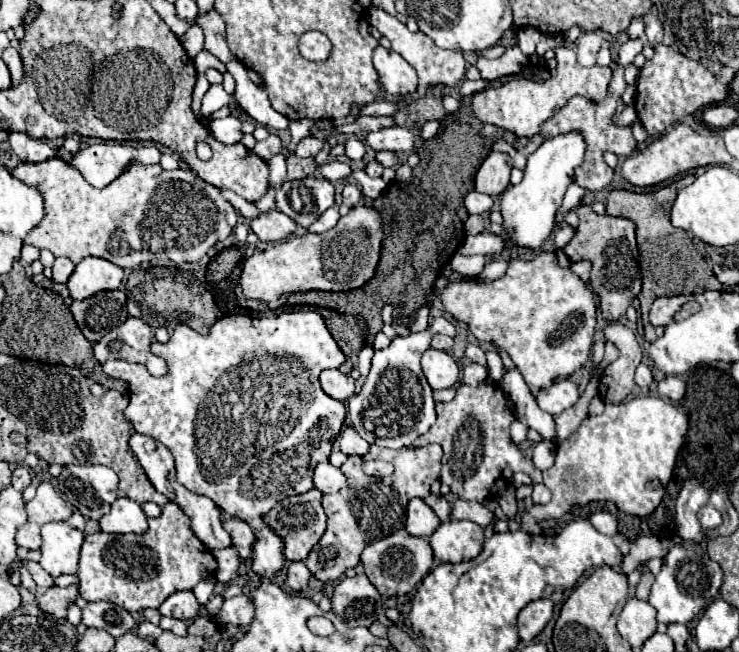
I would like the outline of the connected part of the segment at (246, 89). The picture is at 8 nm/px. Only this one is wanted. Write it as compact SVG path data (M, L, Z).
M231 61L227 63L227 71L235 77L237 87L235 87L235 99L237 103L243 107L243 111L247 111L257 123L267 125L271 129L283 131L289 127L289 119L283 117L281 113L277 113L267 97L267 91L263 85L253 83L247 75L247 69L243 63L239 61Z

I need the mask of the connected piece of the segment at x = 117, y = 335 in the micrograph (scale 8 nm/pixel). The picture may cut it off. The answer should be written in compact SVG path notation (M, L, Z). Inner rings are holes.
M129 317L123 325L111 329L93 349L99 363L123 359L144 364L153 376L164 376L168 370L167 364L163 358L153 355L150 347L151 327L141 319Z

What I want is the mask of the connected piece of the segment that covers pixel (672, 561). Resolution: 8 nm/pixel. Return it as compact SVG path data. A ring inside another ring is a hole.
M673 543L669 553L663 557L663 567L659 575L655 577L655 583L651 587L649 603L657 609L657 621L659 623L683 623L687 625L693 617L697 617L717 595L723 583L721 567L709 559L707 553L683 547Z

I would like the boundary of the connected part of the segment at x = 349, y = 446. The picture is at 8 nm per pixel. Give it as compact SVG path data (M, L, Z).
M347 427L341 431L341 435L337 437L339 445L341 445L341 451L345 455L367 455L369 453L369 443L353 429L353 427Z

